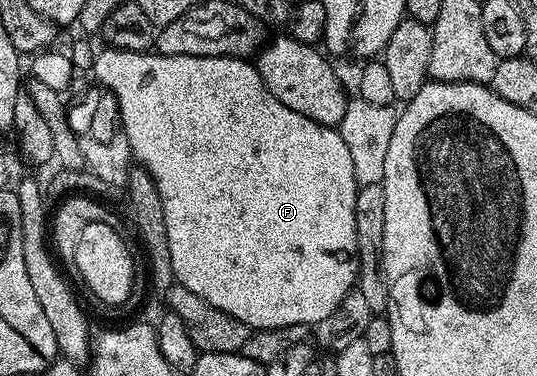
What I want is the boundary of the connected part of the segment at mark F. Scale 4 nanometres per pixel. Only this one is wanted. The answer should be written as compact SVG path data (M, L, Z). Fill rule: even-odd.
M106 46L94 58L94 74L98 77L97 85L105 88L114 94L119 106L120 130L124 135L124 140L130 146L130 153L133 161L150 174L155 181L156 188L159 189L160 200L163 201L164 224L167 225L169 251L172 254L172 268L174 269L174 281L179 286L188 288L188 292L196 292L212 308L220 308L220 312L228 312L228 316L236 316L236 320L244 320L244 324L250 326L251 331L275 330L285 326L309 326L313 327L314 322L325 323L332 312L336 312L336 304L348 296L350 290L355 289L358 280L358 241L356 240L356 196L359 192L359 184L356 176L352 172L352 152L348 152L348 144L344 144L342 135L333 126L316 124L316 120L308 120L308 116L300 116L300 112L292 112L292 108L287 108L268 92L264 80L260 76L257 65L253 61L245 58L221 58L220 56L164 56L157 52L132 52L122 50L118 46Z

